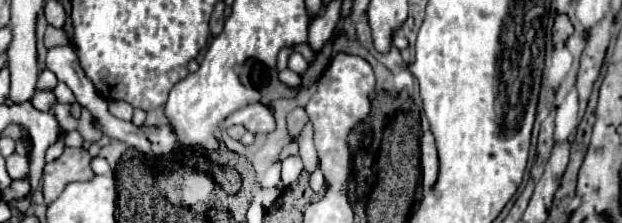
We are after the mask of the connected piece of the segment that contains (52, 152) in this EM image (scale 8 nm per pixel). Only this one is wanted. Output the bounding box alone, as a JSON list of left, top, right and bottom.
[45,127,66,162]

